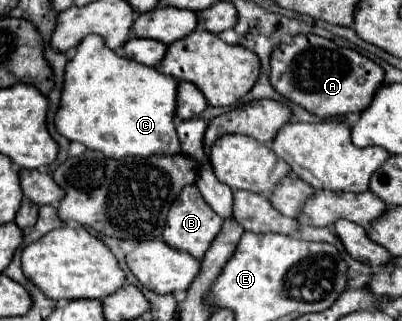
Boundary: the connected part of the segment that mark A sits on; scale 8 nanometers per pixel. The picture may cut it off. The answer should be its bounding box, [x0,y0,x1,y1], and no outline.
[271,35,385,117]

